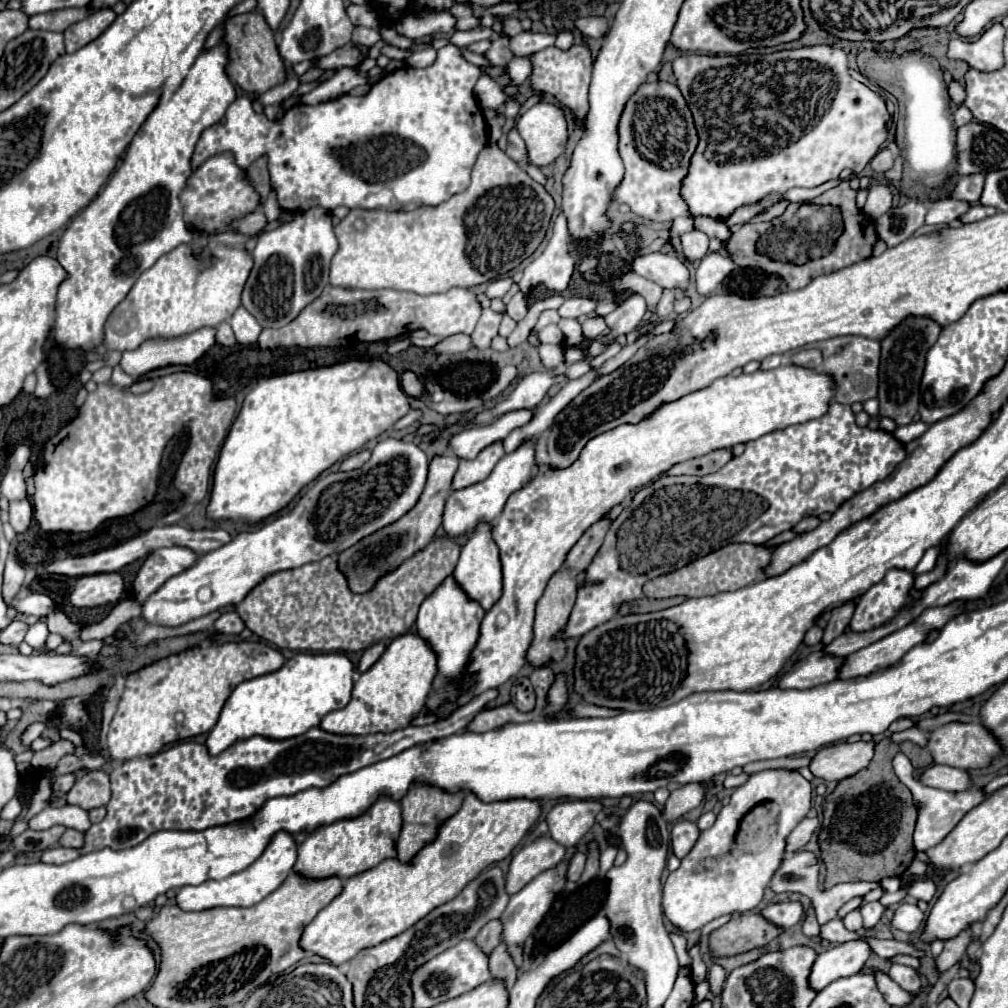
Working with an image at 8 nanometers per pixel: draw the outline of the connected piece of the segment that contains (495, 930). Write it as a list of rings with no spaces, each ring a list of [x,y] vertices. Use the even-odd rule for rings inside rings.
[[[496,919],[496,921],[490,921],[478,935],[476,935],[476,943],[478,947],[482,949],[482,953],[490,955],[490,951],[494,951],[494,947],[500,943],[500,933],[502,933],[502,923]]]

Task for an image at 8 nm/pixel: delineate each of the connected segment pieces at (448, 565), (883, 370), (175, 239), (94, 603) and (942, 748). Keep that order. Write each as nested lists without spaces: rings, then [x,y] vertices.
[[[450,537],[434,539],[424,551],[416,553],[412,559],[404,561],[396,571],[384,575],[376,587],[364,595],[354,595],[346,587],[344,575],[338,571],[336,559],[324,557],[322,561],[308,563],[296,569],[278,571],[270,577],[266,577],[258,587],[254,587],[248,597],[236,605],[238,615],[246,623],[246,627],[256,633],[258,637],[264,637],[266,641],[288,647],[292,651],[314,651],[314,653],[346,653],[346,651],[364,651],[370,645],[378,641],[392,641],[404,633],[408,633],[416,621],[418,609],[426,597],[434,593],[434,589],[454,573],[454,567],[458,563],[460,547]]]
[[[908,317],[886,339],[882,339],[882,359],[878,371],[880,415],[890,417],[896,425],[908,425],[918,413],[918,385],[924,371],[926,351],[936,343],[942,327],[926,317]]]
[[[220,41],[212,49],[204,49],[176,93],[162,93],[158,105],[132,139],[122,165],[110,177],[98,197],[82,209],[64,231],[56,259],[68,271],[68,279],[58,289],[54,339],[62,349],[96,351],[104,341],[104,323],[112,309],[128,295],[142,271],[152,267],[158,257],[192,239],[180,215],[180,193],[192,173],[192,153],[202,131],[218,123],[228,105],[236,99],[236,87],[226,75],[228,47]]]
[[[96,573],[78,579],[70,603],[74,607],[98,607],[116,603],[124,593],[124,583],[118,573]]]
[[[958,721],[946,723],[946,725],[942,725],[942,727],[938,727],[936,731],[930,733],[926,747],[932,753],[934,763],[942,763],[942,765],[958,767],[958,769],[986,767],[986,765],[990,765],[990,761],[998,753],[1002,753],[996,737],[980,721],[974,721],[974,723],[958,723]]]

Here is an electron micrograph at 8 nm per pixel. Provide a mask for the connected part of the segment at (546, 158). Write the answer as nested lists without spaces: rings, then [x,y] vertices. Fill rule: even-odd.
[[[538,103],[518,117],[516,129],[524,139],[530,163],[542,167],[554,163],[568,143],[568,123],[564,109],[554,103]]]

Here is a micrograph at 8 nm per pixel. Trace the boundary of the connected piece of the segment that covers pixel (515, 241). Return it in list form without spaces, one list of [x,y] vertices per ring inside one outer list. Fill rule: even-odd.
[[[488,143],[472,169],[470,187],[436,207],[420,207],[408,213],[352,209],[334,227],[340,247],[332,259],[330,285],[350,289],[388,287],[418,295],[444,293],[452,287],[474,287],[512,271],[524,259],[528,259],[542,243],[552,211],[554,199],[544,185],[536,183],[520,165],[500,151],[496,143]]]

